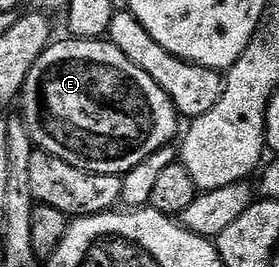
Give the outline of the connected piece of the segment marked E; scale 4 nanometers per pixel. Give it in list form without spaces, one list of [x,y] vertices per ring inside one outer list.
[[[65,37],[62,43],[57,42],[50,42],[42,50],[19,96],[19,117],[25,123],[34,148],[92,175],[124,176],[178,138],[179,116],[167,93],[163,93],[163,89],[159,89],[159,85],[155,85],[155,81],[151,81],[151,77],[147,77],[147,73],[143,73],[143,69],[132,63],[115,44],[104,38]]]

